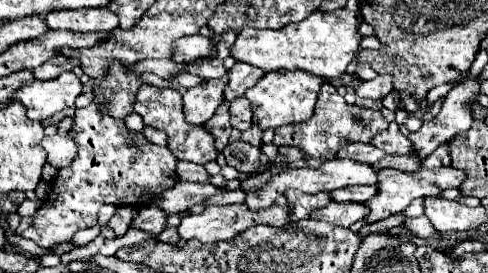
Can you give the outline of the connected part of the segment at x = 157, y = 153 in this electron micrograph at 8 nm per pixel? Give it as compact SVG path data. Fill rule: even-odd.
M99 103L77 109L73 131L79 143L79 157L69 167L59 169L47 203L37 209L35 223L23 231L25 239L45 249L69 241L79 229L93 227L101 205L147 205L177 183L177 159L171 157L167 147L157 147L133 133L129 135L123 121L111 119ZM125 139L135 139L139 147L127 147Z

